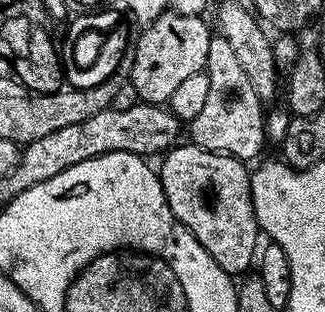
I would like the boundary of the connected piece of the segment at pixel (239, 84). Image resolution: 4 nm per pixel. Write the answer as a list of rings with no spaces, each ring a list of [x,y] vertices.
[[[212,35],[205,71],[209,78],[209,95],[201,114],[189,121],[190,143],[210,152],[220,152],[244,162],[251,162],[267,140],[264,124],[265,104],[257,98],[253,82],[249,82],[237,53],[223,36]]]

